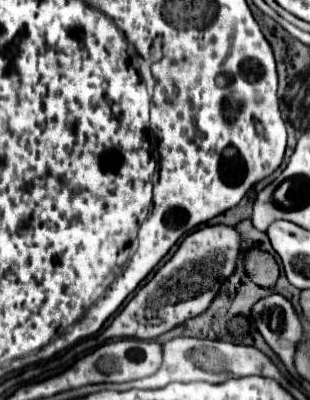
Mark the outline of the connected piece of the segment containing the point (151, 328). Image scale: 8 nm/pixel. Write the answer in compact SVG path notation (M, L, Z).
M206 225L194 233L190 233L178 247L178 251L172 255L168 263L164 263L156 275L128 301L128 305L112 319L112 323L100 333L102 341L114 339L114 337L134 337L134 339L156 339L158 335L174 329L176 325L186 323L188 319L204 313L214 297L220 293L220 281L226 281L238 265L242 253L242 235L236 231L236 227L230 225Z

